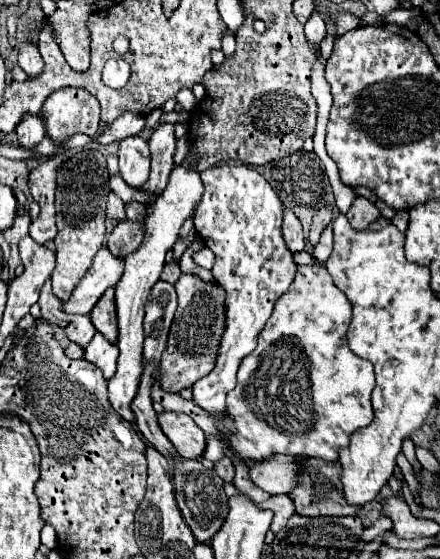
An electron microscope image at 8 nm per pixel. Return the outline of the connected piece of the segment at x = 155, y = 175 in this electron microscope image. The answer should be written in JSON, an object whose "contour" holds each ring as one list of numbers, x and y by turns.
{"contour":[[159,124,149,140,151,148,151,174,141,190,159,196,169,180,173,170,173,152,175,152,175,126]]}

